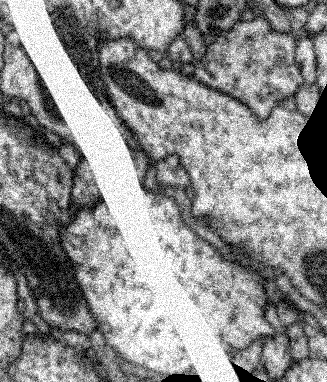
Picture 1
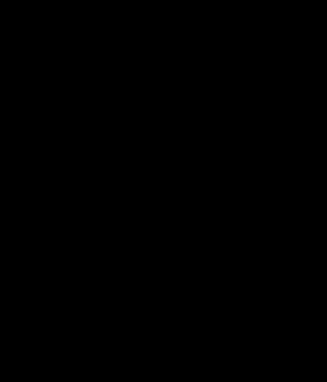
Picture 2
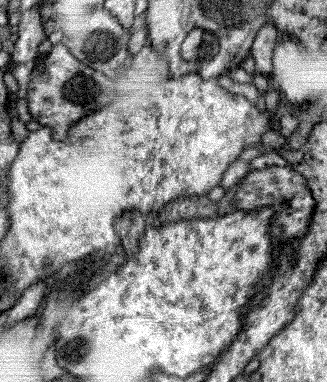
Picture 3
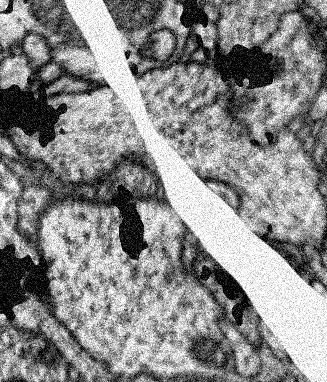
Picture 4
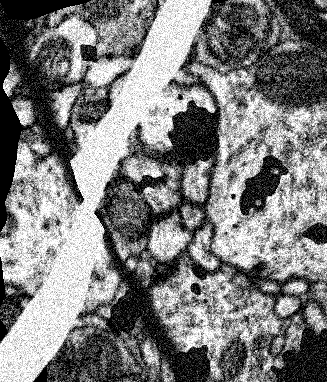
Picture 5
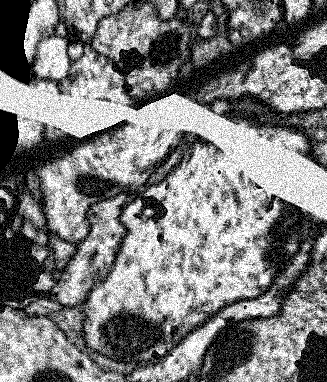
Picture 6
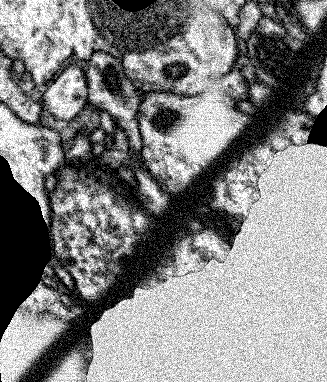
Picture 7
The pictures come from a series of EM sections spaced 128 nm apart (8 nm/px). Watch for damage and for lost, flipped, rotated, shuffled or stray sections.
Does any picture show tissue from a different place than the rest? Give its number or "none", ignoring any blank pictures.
5

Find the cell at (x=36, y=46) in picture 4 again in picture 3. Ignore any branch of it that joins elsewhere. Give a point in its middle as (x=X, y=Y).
(x=262, y=53)

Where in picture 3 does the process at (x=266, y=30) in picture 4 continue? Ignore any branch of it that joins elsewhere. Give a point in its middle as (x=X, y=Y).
(x=96, y=41)

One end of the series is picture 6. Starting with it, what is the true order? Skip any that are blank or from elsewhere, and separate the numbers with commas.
6, 4, 3, 7, 1

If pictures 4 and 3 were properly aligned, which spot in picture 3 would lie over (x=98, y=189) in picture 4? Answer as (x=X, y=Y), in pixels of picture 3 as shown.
(x=209, y=191)

